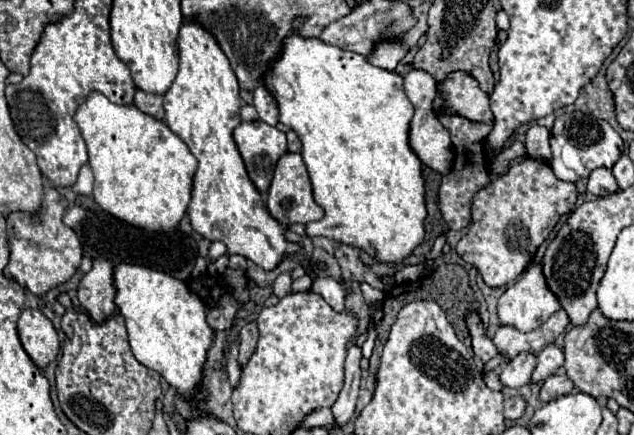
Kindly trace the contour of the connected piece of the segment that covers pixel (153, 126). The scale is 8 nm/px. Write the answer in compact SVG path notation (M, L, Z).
M91 91L85 97L85 101L77 107L73 119L87 143L89 165L95 175L93 197L101 205L101 209L121 221L127 221L129 225L147 231L175 229L191 201L191 185L193 173L197 171L197 159L189 151L189 147L167 127L167 123L141 113L135 105L115 105L99 91Z

